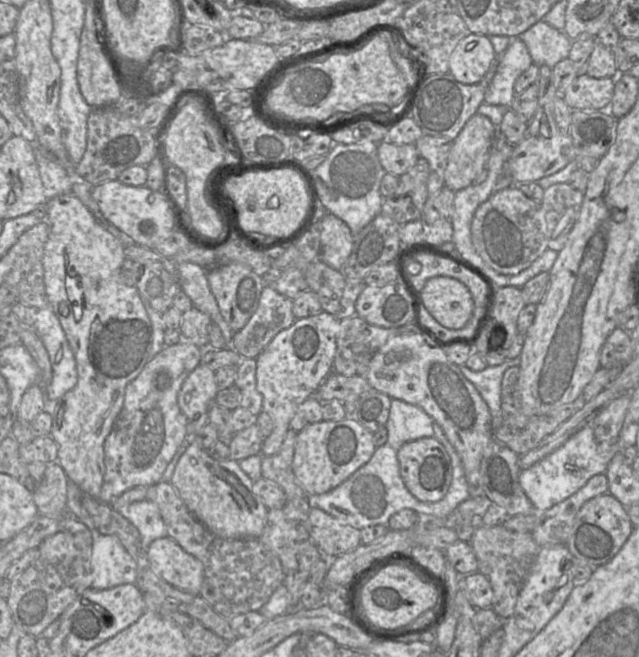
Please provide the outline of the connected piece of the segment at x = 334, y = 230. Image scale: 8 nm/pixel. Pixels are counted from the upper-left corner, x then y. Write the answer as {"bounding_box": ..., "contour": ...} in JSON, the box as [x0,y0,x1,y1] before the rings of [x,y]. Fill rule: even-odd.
{"bounding_box":[320,213,353,270],"contour":[[[331,213],[321,219],[320,259],[335,270],[342,270],[353,247],[348,225]]]}

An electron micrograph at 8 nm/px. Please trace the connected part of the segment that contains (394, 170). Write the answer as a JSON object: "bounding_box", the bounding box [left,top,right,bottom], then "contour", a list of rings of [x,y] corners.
{"bounding_box":[378,141,420,177],"contour":[[[382,141],[378,144],[378,158],[386,173],[400,177],[417,163],[420,155],[415,144],[395,145]]]}

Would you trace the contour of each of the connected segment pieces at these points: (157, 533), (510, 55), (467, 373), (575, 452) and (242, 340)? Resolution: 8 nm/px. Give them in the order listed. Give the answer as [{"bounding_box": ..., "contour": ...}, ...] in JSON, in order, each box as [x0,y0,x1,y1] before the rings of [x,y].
[{"bounding_box":[117,501,167,549],"contour":[[[151,501],[133,502],[122,506],[117,512],[138,530],[143,549],[147,549],[152,541],[167,536],[160,510]]]},{"bounding_box":[484,38,532,108],"contour":[[[512,38],[507,49],[498,55],[496,72],[486,89],[484,103],[510,108],[515,96],[514,83],[532,64],[527,46],[519,38]]]},{"bounding_box":[460,357,520,433],"contour":[[[516,357],[506,360],[501,365],[487,366],[481,371],[472,371],[465,365],[461,365],[460,370],[463,375],[474,385],[492,416],[492,433],[498,427],[498,417],[501,414],[501,383],[507,369],[519,366],[520,358]]]},{"bounding_box":[519,425,622,512],"contour":[[[586,425],[557,450],[531,467],[521,470],[519,483],[534,508],[543,512],[575,494],[594,475],[605,473],[611,459],[620,451],[622,446],[619,436],[615,442],[598,443],[592,426]]]},{"bounding_box":[231,286,295,359],"contour":[[[265,286],[252,317],[242,329],[233,333],[231,347],[242,358],[256,359],[278,332],[295,322],[292,306],[293,299]]]}]

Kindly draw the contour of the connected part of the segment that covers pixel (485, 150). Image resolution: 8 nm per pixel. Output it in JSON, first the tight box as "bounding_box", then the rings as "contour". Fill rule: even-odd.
{"bounding_box":[444,114,495,192],"contour":[[[474,114],[452,143],[444,186],[457,192],[473,184],[493,149],[495,127],[488,117]]]}

